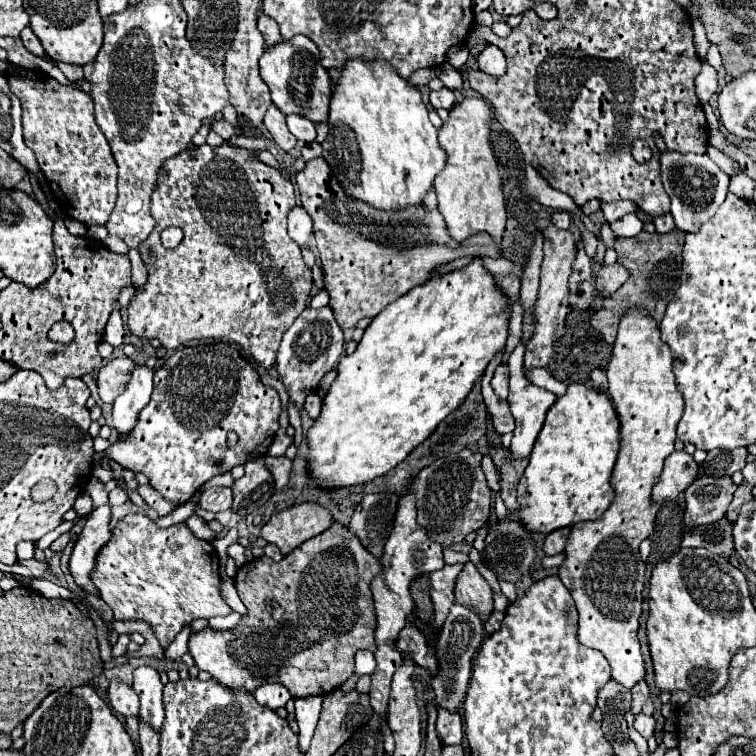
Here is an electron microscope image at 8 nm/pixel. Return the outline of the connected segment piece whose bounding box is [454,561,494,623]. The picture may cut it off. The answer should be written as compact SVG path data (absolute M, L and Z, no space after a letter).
M466 563L462 573L458 575L458 583L454 589L456 595L456 603L470 607L480 619L482 623L488 621L492 609L494 609L494 601L492 601L492 589L486 583L486 579L478 573L478 569L474 567L474 563Z

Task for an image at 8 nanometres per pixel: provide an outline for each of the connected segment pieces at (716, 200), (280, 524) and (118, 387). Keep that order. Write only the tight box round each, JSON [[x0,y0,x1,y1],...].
[[660,143,730,231],[260,503,330,555],[96,357,134,403]]

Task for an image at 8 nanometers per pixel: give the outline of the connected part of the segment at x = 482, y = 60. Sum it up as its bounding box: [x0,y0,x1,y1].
[478,45,506,77]

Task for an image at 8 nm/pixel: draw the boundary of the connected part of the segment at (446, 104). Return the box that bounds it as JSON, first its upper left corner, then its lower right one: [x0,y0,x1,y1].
[430,87,456,111]

